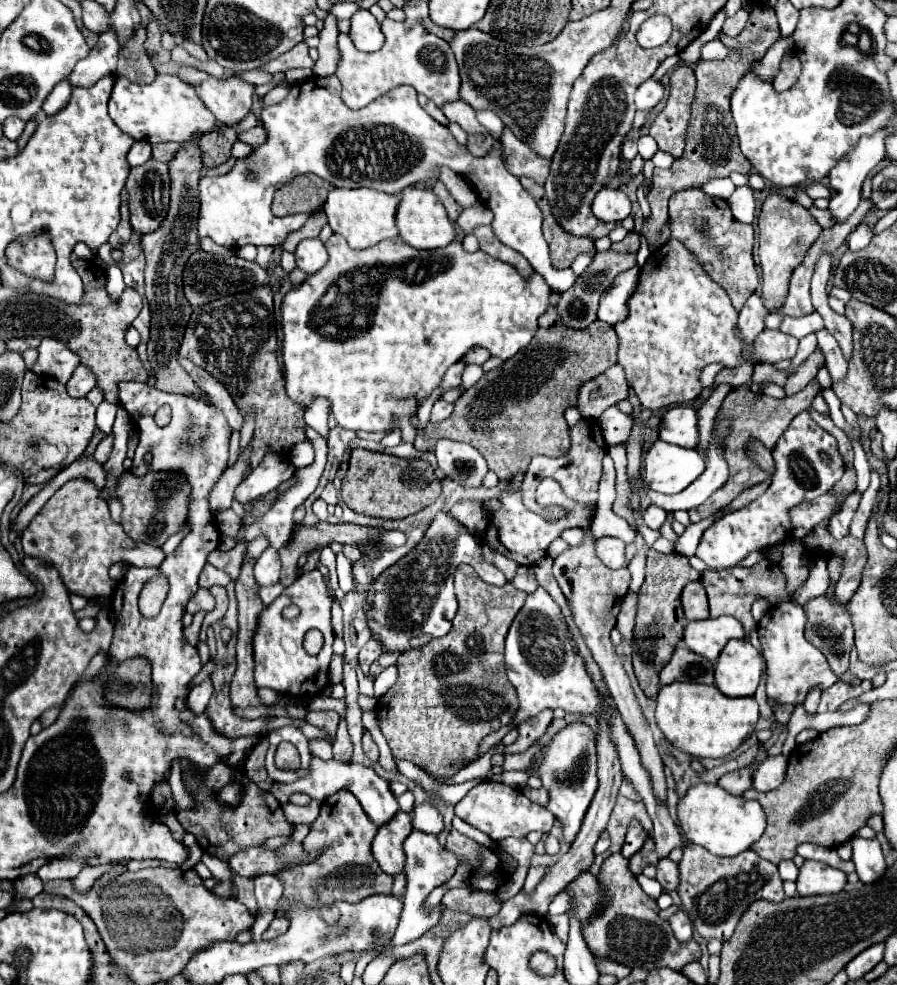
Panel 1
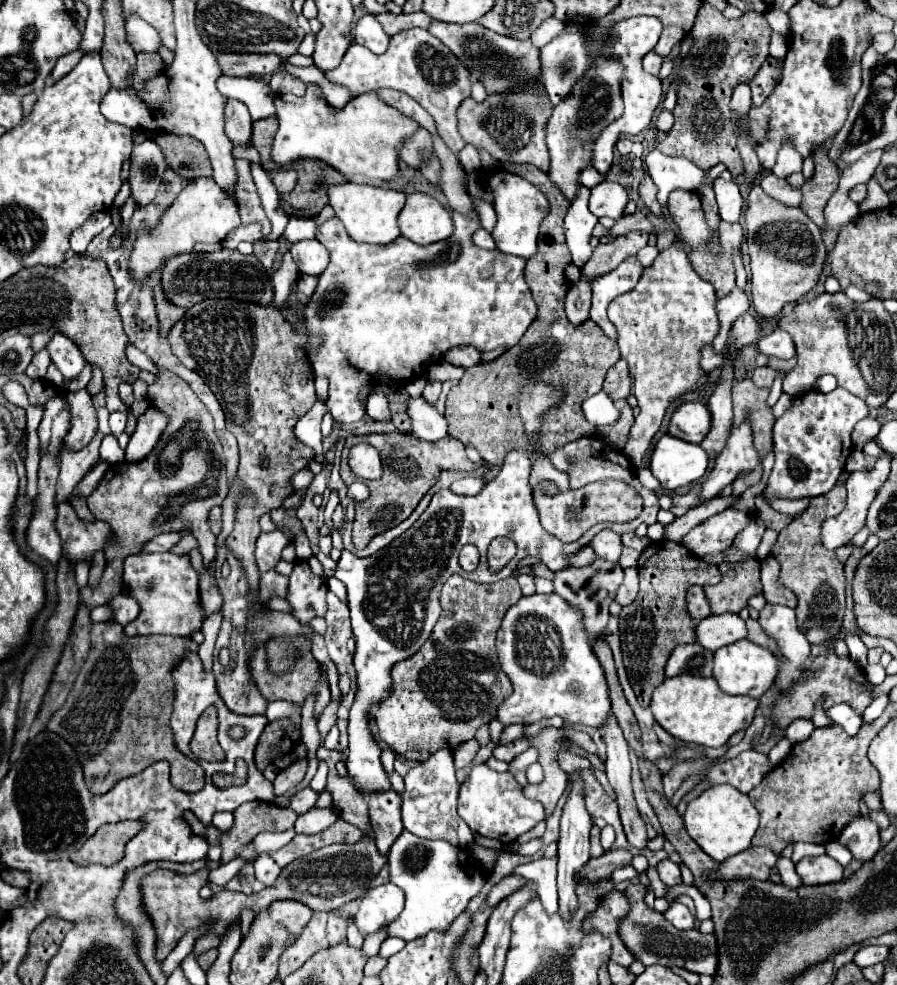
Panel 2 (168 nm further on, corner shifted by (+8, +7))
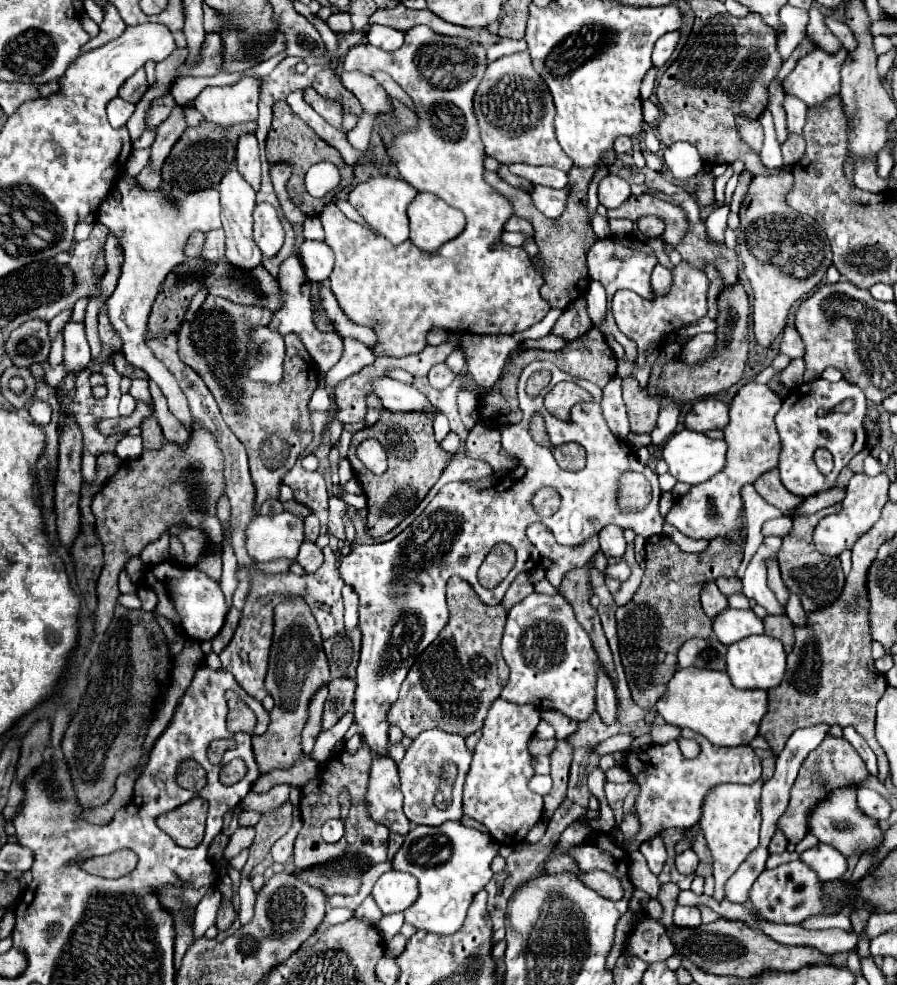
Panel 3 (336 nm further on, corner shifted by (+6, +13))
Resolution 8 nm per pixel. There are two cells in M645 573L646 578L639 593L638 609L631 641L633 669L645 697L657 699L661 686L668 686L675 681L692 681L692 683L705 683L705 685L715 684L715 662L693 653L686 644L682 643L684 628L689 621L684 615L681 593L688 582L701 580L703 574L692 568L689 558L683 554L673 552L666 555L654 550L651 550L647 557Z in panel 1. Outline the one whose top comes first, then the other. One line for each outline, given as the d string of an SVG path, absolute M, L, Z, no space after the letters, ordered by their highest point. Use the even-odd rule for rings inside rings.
M654 550L647 557L645 573L632 634L632 661L636 679L645 697L657 699L661 688L660 673L672 659L677 646L683 642L684 628L689 622L681 603L683 587L688 582L701 580L703 574L692 568L689 558L683 554L673 552L666 555Z
M680 643L672 654L672 659L660 673L661 686L668 686L675 681L713 685L715 684L715 662L693 653L686 644Z

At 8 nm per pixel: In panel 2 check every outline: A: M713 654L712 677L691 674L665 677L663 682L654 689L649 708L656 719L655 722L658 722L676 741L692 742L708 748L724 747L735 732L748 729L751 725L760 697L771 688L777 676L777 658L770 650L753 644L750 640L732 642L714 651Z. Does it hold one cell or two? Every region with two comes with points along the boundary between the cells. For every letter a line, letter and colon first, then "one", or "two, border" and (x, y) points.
A: two, border (713, 676), (717, 685), (724, 692), (750, 695), (758, 699)

